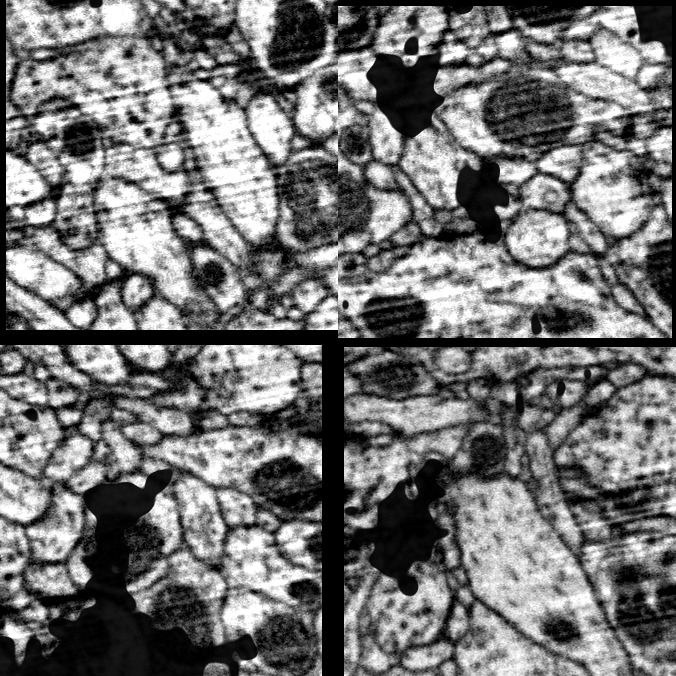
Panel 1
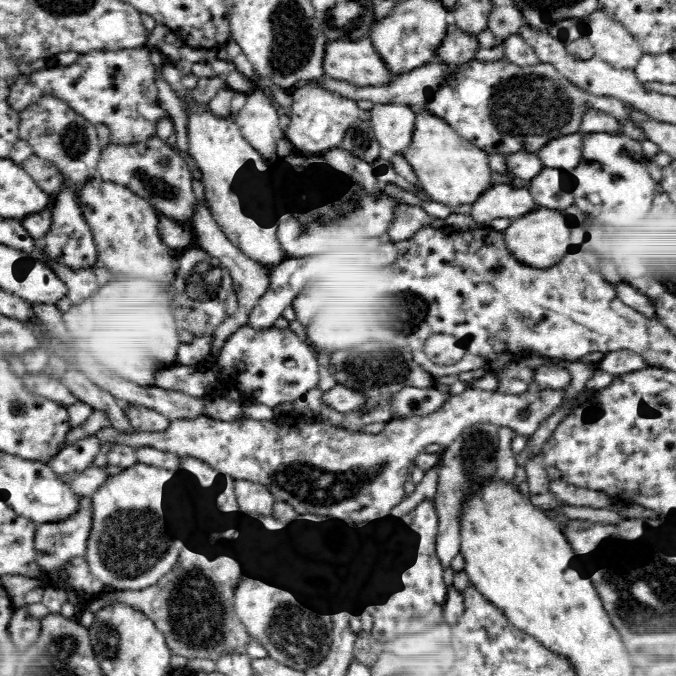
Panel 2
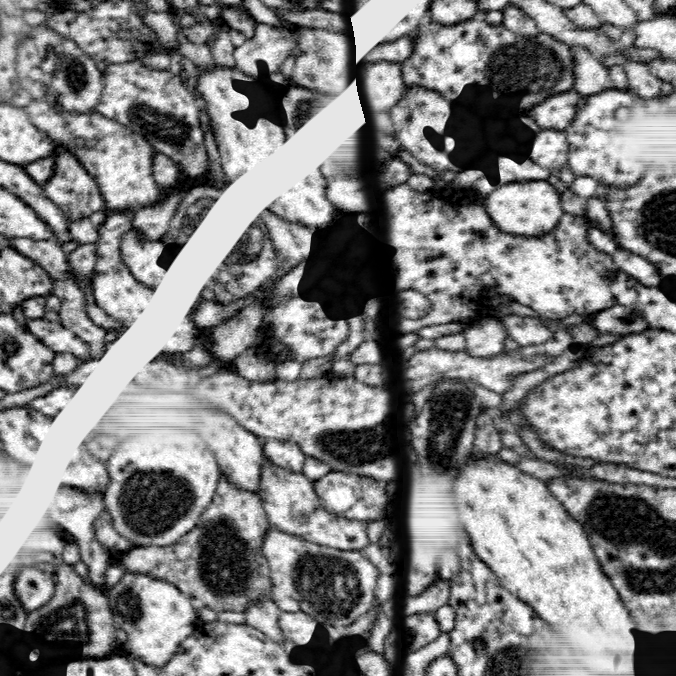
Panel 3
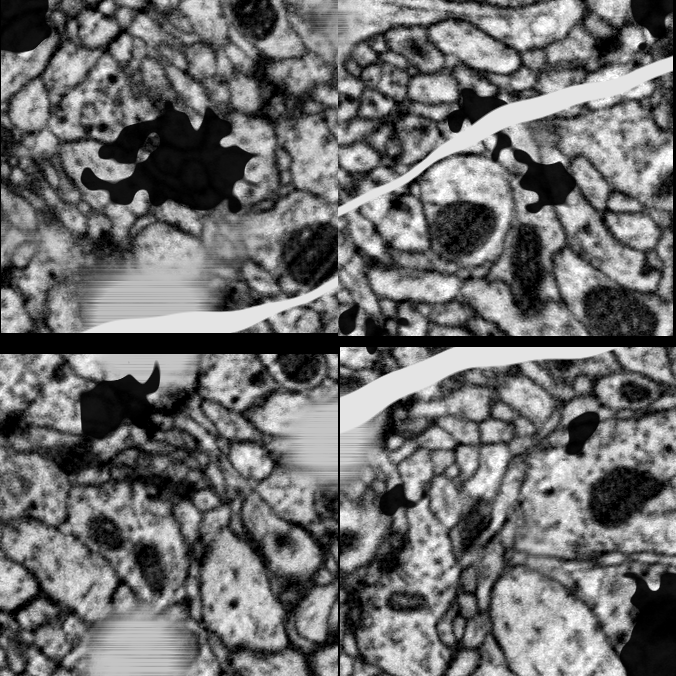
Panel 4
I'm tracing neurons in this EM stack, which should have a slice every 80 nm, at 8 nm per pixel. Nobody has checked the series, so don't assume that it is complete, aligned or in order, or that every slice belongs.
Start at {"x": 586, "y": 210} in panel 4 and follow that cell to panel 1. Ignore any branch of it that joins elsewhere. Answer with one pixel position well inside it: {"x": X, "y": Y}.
{"x": 252, "y": 560}

